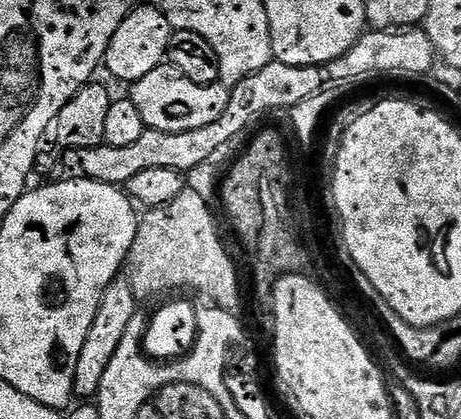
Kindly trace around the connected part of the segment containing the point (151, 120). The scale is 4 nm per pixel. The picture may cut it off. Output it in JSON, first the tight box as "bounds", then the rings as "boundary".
{"bounds":[127,66,230,134],"boundary":[[[162,66],[151,70],[151,74],[143,74],[143,78],[132,81],[130,88],[133,89],[127,92],[128,99],[135,102],[135,110],[139,110],[145,127],[171,134],[199,130],[199,126],[215,122],[226,109],[230,94],[230,89],[220,82],[196,84],[172,66]]]}

